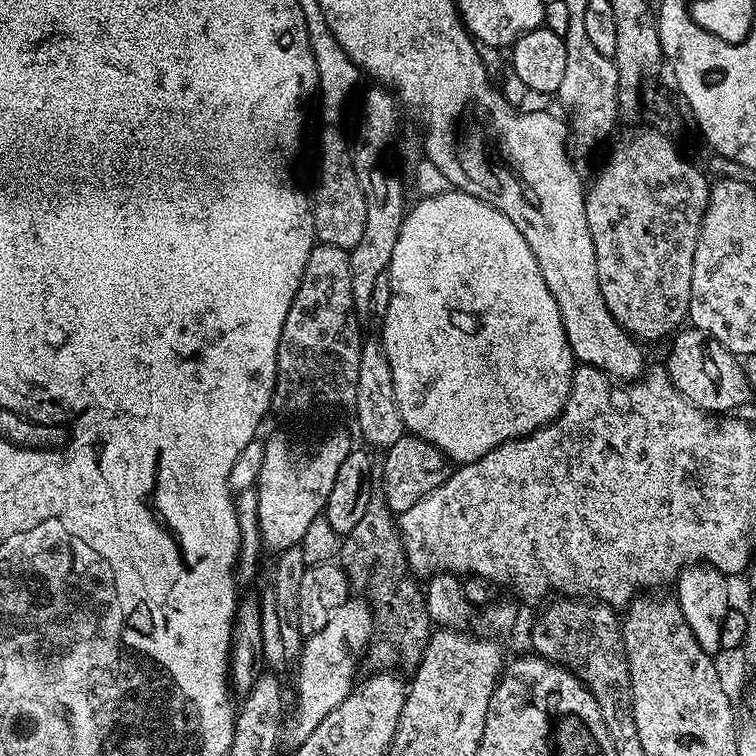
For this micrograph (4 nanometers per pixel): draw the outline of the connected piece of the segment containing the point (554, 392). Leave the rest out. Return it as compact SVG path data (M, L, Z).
M447 190L438 193L436 196L425 196L416 200L417 204L407 209L404 221L400 224L400 233L398 234L398 242L394 242L394 254L388 263L386 273L388 288L392 293L388 296L388 309L384 312L384 337L382 343L386 350L386 358L390 362L390 370L392 371L392 385L394 386L394 399L398 410L402 414L402 422L405 429L411 435L422 438L426 442L430 442L439 452L443 452L453 465L469 464L478 458L482 458L486 454L490 454L490 450L494 450L498 445L504 444L507 440L516 440L519 436L529 436L531 432L536 432L540 428L545 428L547 424L552 423L564 409L564 403L568 401L568 395L572 392L572 374L574 371L574 357L572 355L572 347L568 345L568 332L564 329L564 319L560 317L560 301L554 298L554 294L548 289L546 278L542 276L542 270L538 266L538 258L530 250L530 246L526 242L526 238L522 238L522 234L518 230L518 226L514 226L514 222L510 222L510 218L506 218L506 214L502 214L498 210L494 210L494 206L490 206L486 202L482 202L478 198L474 198L468 192L459 190Z

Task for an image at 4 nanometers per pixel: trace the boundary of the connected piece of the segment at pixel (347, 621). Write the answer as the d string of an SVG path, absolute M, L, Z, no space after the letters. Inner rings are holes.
M356 598L342 605L314 635L307 637L300 649L296 668L296 721L292 724L293 741L306 739L310 733L351 694L356 676L356 651L372 636L374 614Z

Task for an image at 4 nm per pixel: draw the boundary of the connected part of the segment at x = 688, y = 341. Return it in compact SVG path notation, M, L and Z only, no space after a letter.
M684 331L675 333L676 341L673 342L666 361L668 376L676 388L705 414L728 412L731 408L738 407L748 396L748 380L744 377L744 368L736 361L735 354L727 352L716 340L708 344L707 338L700 332Z

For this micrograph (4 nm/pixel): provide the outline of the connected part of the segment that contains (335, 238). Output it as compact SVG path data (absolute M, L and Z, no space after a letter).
M328 128L320 136L320 166L316 196L311 201L312 215L316 218L316 238L319 243L351 250L362 242L366 230L366 210L370 203L364 187L358 182L352 169L353 149L348 140L336 128Z

